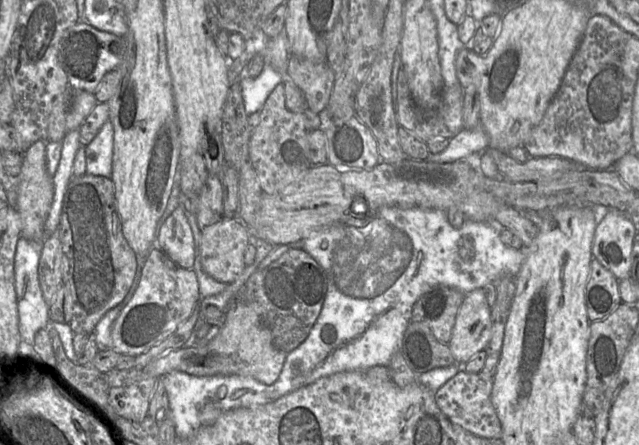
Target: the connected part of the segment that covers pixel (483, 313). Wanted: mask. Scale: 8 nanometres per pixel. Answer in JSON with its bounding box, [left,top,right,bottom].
[448,288,491,365]

